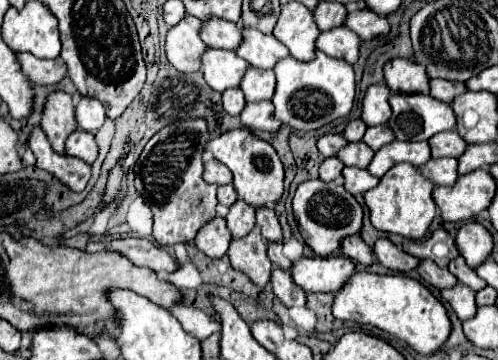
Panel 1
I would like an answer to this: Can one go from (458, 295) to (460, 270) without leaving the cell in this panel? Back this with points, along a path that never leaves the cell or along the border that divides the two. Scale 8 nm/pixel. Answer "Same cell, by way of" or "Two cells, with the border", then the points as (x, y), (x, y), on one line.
Two cells, with the border (459, 282), (463, 283), (464, 285), (467, 285), (468, 287), (470, 287), (470, 289), (472, 289), (472, 291), (476, 292)

